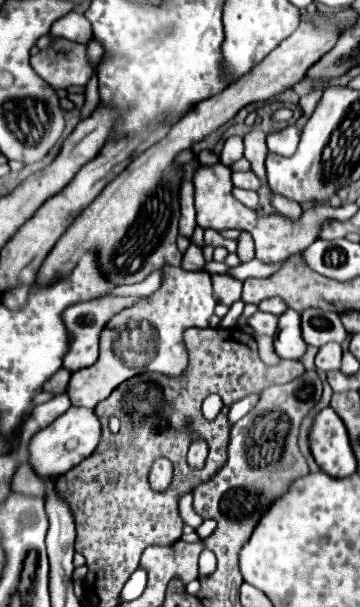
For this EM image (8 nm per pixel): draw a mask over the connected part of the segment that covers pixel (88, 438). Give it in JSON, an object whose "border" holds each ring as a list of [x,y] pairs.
{"border":[[[71,406],[47,428],[37,432],[29,444],[29,462],[39,476],[61,476],[91,456],[101,442],[101,424],[91,408]]]}

